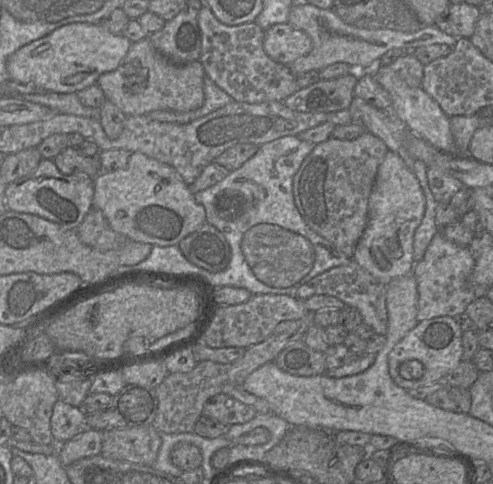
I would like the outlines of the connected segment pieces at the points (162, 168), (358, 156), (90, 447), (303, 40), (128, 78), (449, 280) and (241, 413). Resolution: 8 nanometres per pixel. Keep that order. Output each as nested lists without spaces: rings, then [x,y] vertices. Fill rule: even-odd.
[[[140,152],[130,154],[125,168],[94,177],[93,207],[102,211],[114,231],[129,240],[158,246],[178,245],[206,222],[204,206],[195,201],[175,168]]]
[[[370,132],[354,140],[330,137],[305,158],[294,176],[294,202],[306,224],[348,258],[368,222],[368,200],[388,148]]]
[[[88,428],[77,437],[59,444],[57,455],[63,467],[82,458],[92,457],[101,453],[103,430]]]
[[[288,22],[278,23],[265,29],[263,48],[272,60],[289,66],[307,55],[313,42],[308,34]]]
[[[148,37],[132,43],[126,56],[113,71],[104,73],[96,81],[103,90],[106,100],[115,104],[126,116],[145,115],[155,110],[188,112],[202,106],[204,101],[205,69],[200,60],[186,65],[176,65],[170,62],[152,45]]]
[[[441,230],[434,235],[423,258],[414,265],[412,271],[417,282],[418,322],[465,313],[467,306],[476,299],[473,286],[468,283],[474,264],[474,254],[469,247],[462,247],[448,241]]]
[[[220,393],[206,401],[202,414],[226,425],[234,425],[250,421],[257,413],[253,407]]]

